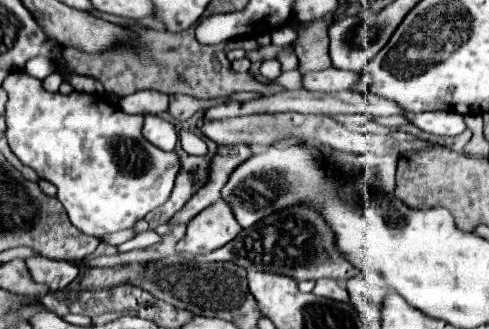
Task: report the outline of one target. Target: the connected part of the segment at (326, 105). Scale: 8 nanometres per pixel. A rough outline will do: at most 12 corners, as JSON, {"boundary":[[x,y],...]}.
{"boundary":[[282,90],[220,100],[204,120],[264,112],[402,114],[380,96]]}

